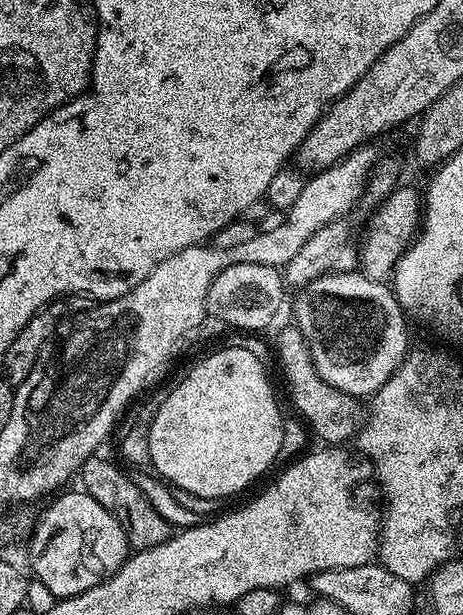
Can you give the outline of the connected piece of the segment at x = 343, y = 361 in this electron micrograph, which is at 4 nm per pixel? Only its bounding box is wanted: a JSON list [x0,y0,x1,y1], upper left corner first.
[292,269,412,400]

